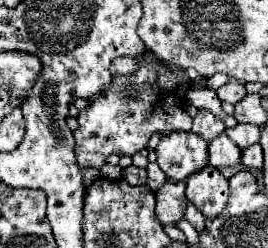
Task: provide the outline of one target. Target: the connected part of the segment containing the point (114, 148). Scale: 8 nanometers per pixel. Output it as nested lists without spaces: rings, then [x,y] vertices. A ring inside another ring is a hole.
[[[141,62],[141,68],[129,76],[117,76],[117,80],[113,80],[113,86],[107,94],[103,96],[95,96],[93,100],[89,100],[89,106],[85,110],[79,112],[79,130],[75,132],[75,154],[77,154],[77,164],[83,166],[93,166],[93,168],[101,168],[107,162],[107,156],[117,154],[117,156],[133,156],[135,152],[139,152],[141,148],[147,146],[147,140],[151,138],[153,132],[163,132],[169,134],[173,130],[181,130],[181,132],[189,132],[193,118],[185,112],[185,92],[191,88],[191,80],[185,76],[183,68],[173,68],[165,62],[157,62],[157,64],[145,64]],[[125,84],[133,84],[133,94],[135,98],[127,98],[125,92],[121,92],[125,88]]]

